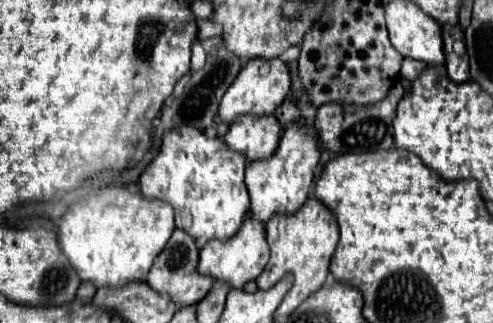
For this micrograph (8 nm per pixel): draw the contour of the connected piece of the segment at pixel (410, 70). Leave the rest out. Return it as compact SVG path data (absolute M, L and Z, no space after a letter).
M405 58L403 60L403 68L401 68L401 76L407 78L409 82L413 82L425 68L427 68L427 64L421 64L421 60L409 60L409 58Z

